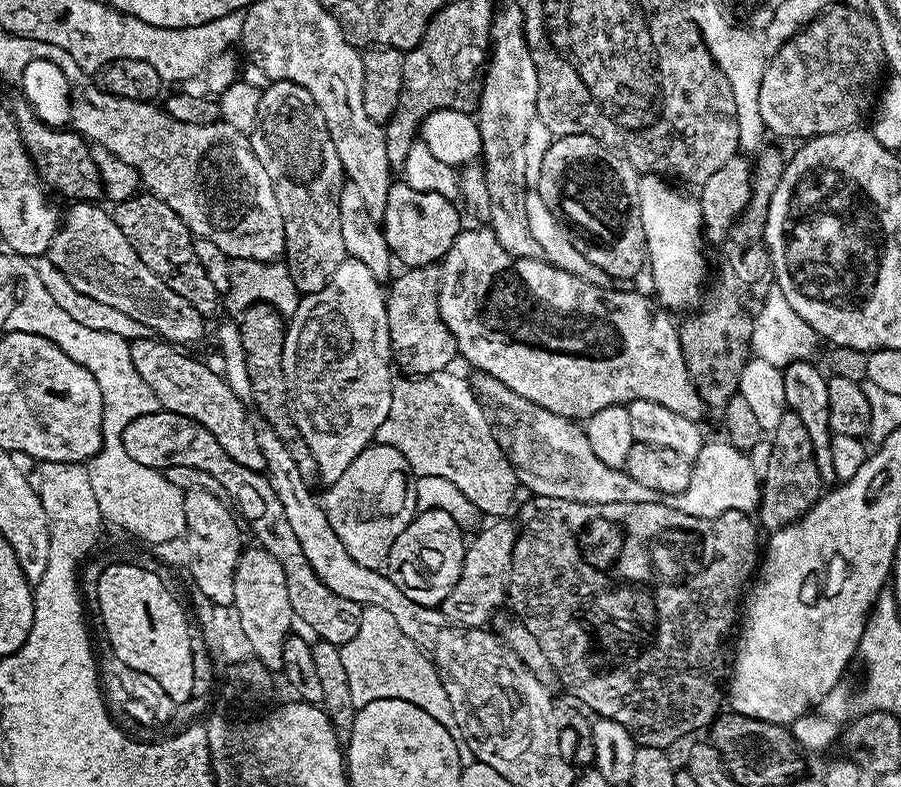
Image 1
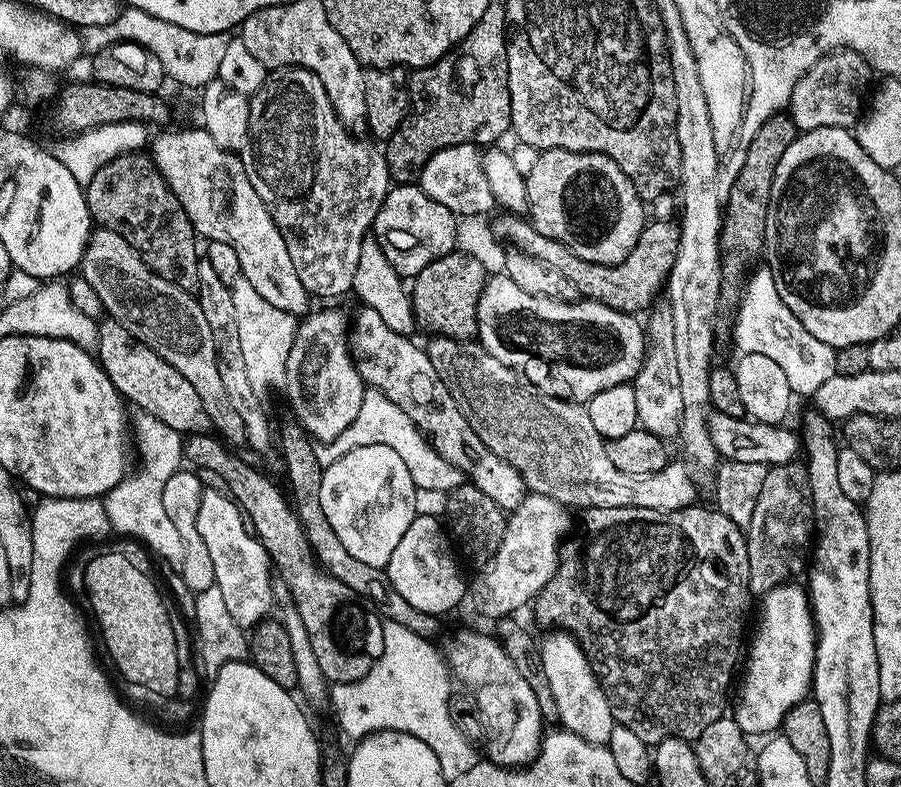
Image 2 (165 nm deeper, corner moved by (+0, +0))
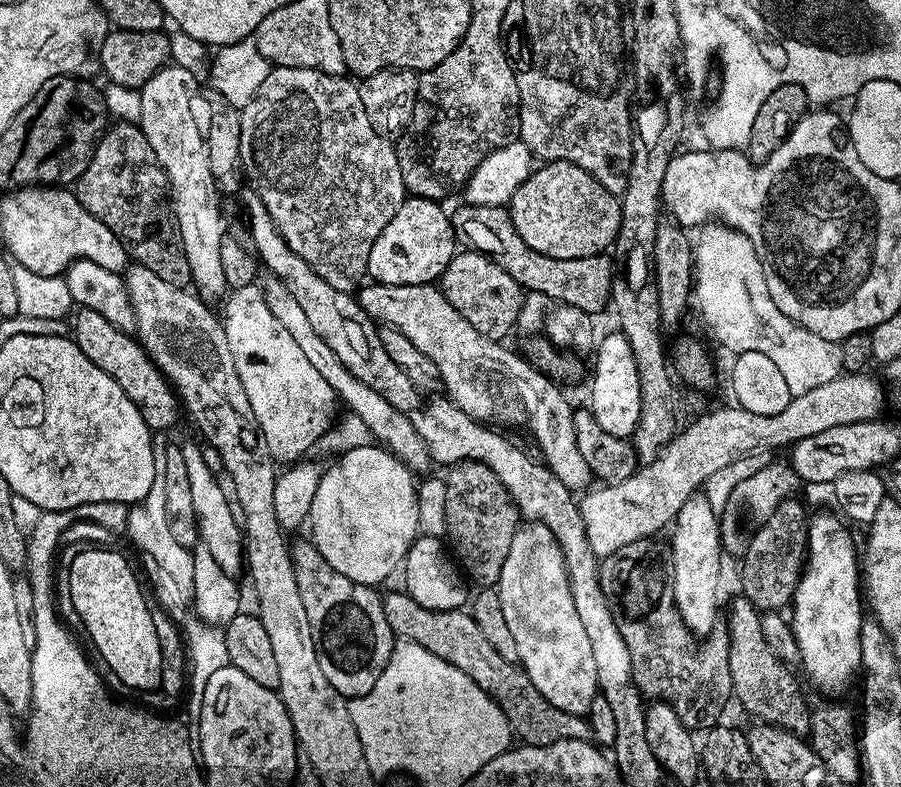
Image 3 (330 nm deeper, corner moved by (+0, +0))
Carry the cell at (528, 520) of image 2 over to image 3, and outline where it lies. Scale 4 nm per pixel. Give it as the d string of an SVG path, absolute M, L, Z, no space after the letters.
M864 372L841 374L834 382L826 382L815 390L806 390L806 394L792 397L786 410L778 410L778 414L750 414L750 410L739 406L732 408L716 408L705 416L700 416L689 428L681 427L672 441L660 451L658 458L643 466L637 467L636 473L626 482L604 484L593 487L583 493L579 501L582 522L586 526L586 538L598 558L614 554L614 550L622 550L630 542L647 540L655 537L659 528L667 529L676 519L686 501L697 490L703 489L710 474L716 473L722 466L730 466L742 461L743 456L751 452L764 452L767 448L784 448L797 444L802 438L810 438L810 434L822 434L822 430L830 430L833 426L846 426L850 422L866 422L875 420L884 408L884 388Z

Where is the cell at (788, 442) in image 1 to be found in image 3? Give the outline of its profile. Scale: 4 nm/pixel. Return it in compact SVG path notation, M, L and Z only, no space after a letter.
M784 498L777 504L774 512L759 523L758 529L753 536L749 537L745 545L745 552L740 563L740 588L741 595L744 595L753 607L764 612L785 609L792 600L800 573L803 571L804 561L807 557L808 545L808 513L796 498Z

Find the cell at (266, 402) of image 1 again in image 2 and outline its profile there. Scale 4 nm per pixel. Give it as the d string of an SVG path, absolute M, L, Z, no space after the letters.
M288 418L288 421L278 428L278 448L284 451L284 472L288 475L287 491L290 493L290 503L296 509L296 516L302 522L302 530L321 568L330 573L341 588L354 590L354 594L361 600L373 609L376 607L384 620L398 622L398 626L406 626L406 630L414 630L414 634L419 636L435 637L441 621L428 612L418 610L418 606L410 606L410 602L406 602L406 598L402 598L402 594L394 590L385 569L366 566L366 562L358 562L358 558L354 558L354 554L350 554L346 551L346 546L342 546L338 534L334 534L330 521L326 519L326 513L322 510L322 478L325 468L318 462L317 445L308 431L295 419Z

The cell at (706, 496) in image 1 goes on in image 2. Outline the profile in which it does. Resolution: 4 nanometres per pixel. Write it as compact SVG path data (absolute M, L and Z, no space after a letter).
M438 335L429 340L426 351L430 362L458 402L458 410L489 450L518 470L528 492L546 494L546 498L554 498L572 510L645 508L678 512L695 501L696 484L688 464L669 462L654 474L622 474L610 462L607 443L594 430L583 403L546 394L515 368L498 362L478 342Z

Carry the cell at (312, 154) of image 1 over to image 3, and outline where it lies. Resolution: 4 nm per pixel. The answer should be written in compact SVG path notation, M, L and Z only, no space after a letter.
M276 66L269 71L266 82L262 82L255 98L240 112L240 164L242 172L244 168L249 182L252 183L249 184L251 191L256 192L262 206L266 206L274 226L278 226L282 238L286 238L290 250L294 250L298 258L310 262L313 270L322 278L326 278L326 282L330 282L334 290L343 292L352 292L361 287L362 281L368 276L370 250L374 250L374 242L378 242L378 234L386 230L386 222L394 218L398 206L406 199L402 170L398 166L395 147L378 134L374 134L374 126L370 126L370 118L366 118L366 110L362 107L359 87L351 82L353 83L351 79L344 76L322 74L313 68Z

